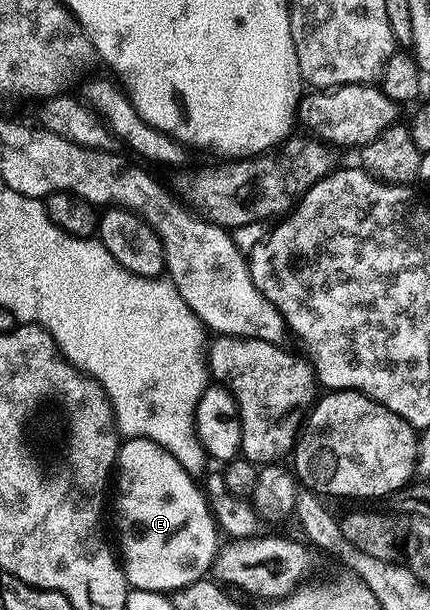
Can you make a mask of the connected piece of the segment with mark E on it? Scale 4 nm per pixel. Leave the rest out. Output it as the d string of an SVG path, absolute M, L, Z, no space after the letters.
M148 438L123 439L118 445L116 471L112 476L112 496L113 492L114 508L119 516L117 547L122 571L131 589L173 594L211 571L220 547L220 529L199 481L187 474L184 466L180 466L164 446L156 446L156 442Z

